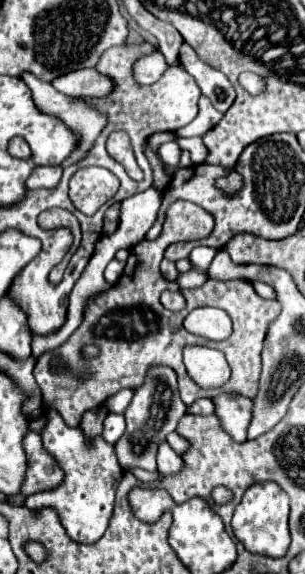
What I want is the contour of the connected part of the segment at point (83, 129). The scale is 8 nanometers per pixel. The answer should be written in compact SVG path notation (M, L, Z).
M24 72L20 78L22 78L22 80L28 84L28 88L32 90L32 98L34 98L38 110L44 112L44 114L50 114L50 116L58 118L60 122L64 122L64 124L72 130L72 134L78 136L78 144L76 144L72 156L62 162L62 168L66 168L66 166L70 166L70 164L82 160L82 156L86 156L86 152L92 148L94 140L98 138L98 132L102 132L102 128L104 128L104 124L106 124L106 116L102 116L100 112L94 112L92 108L86 108L86 104L82 104L80 100L74 100L74 98L68 98L68 96L56 92L50 82L44 82L44 80L36 78L32 72Z

